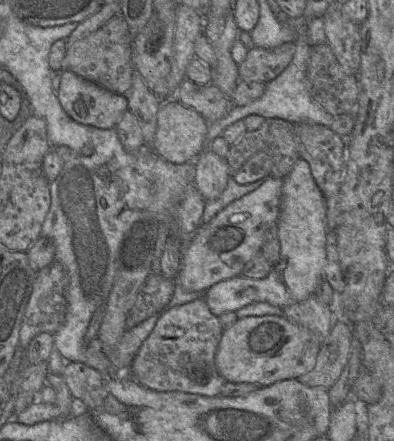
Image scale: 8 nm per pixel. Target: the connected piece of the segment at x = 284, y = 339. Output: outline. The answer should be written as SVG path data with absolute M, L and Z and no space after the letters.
M284 316L246 317L223 330L215 354L215 366L226 382L267 387L279 381L297 379L311 371L321 344L312 331Z

